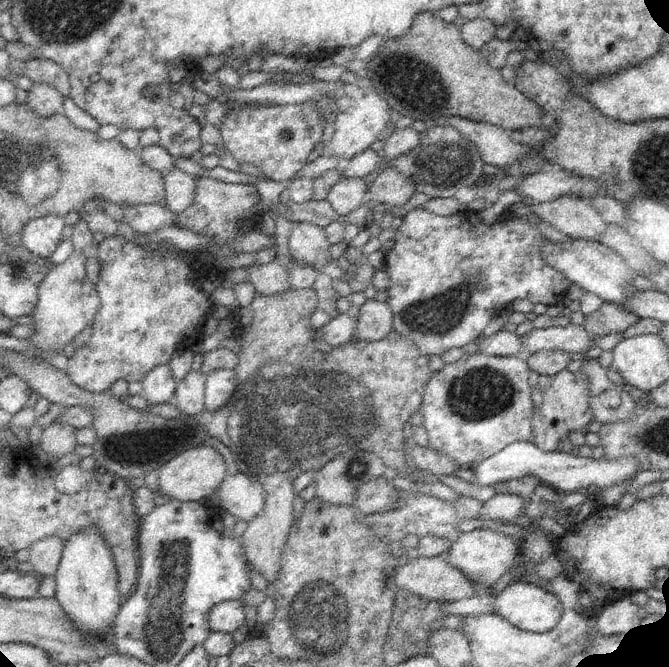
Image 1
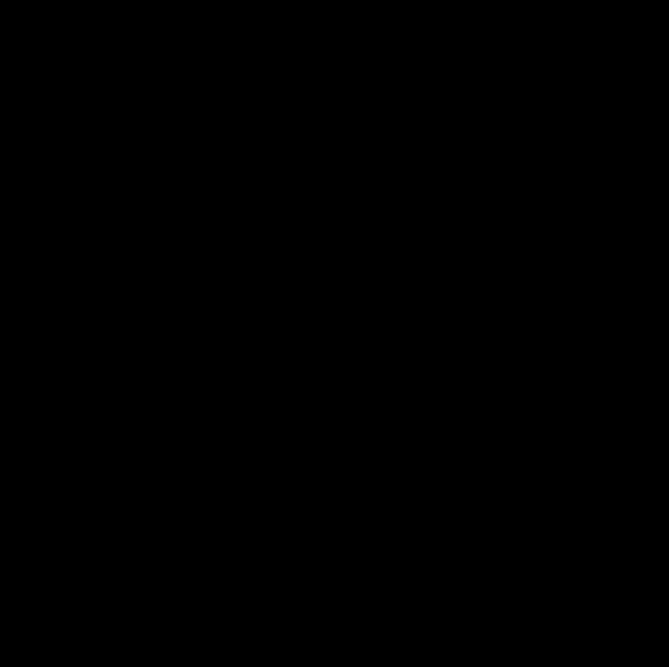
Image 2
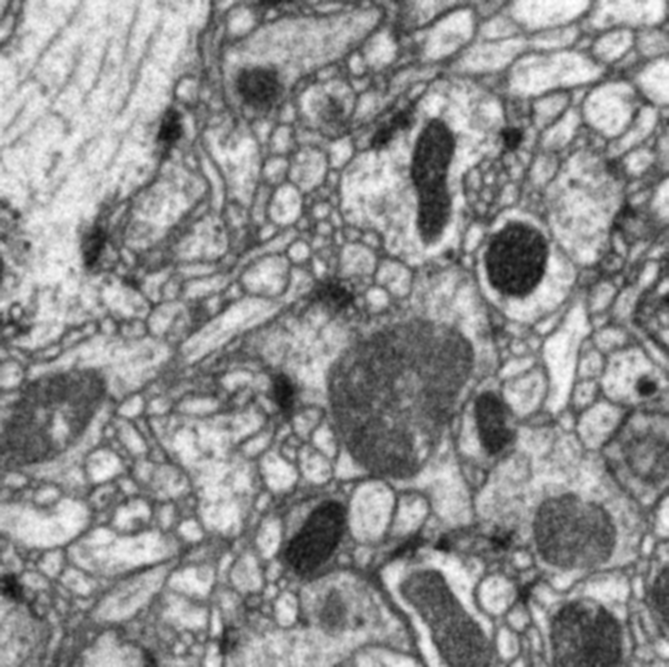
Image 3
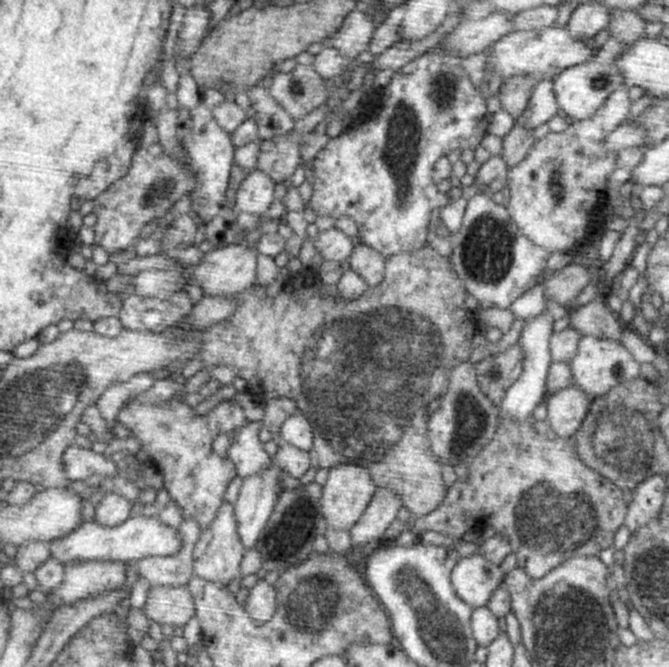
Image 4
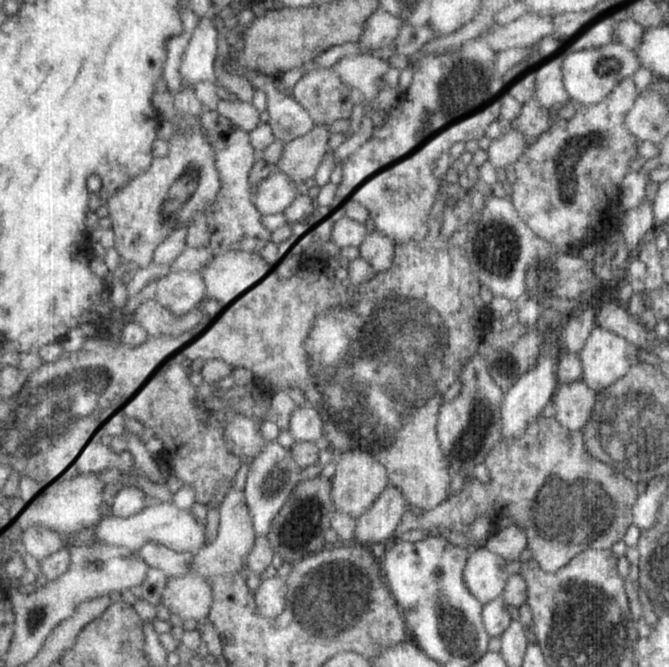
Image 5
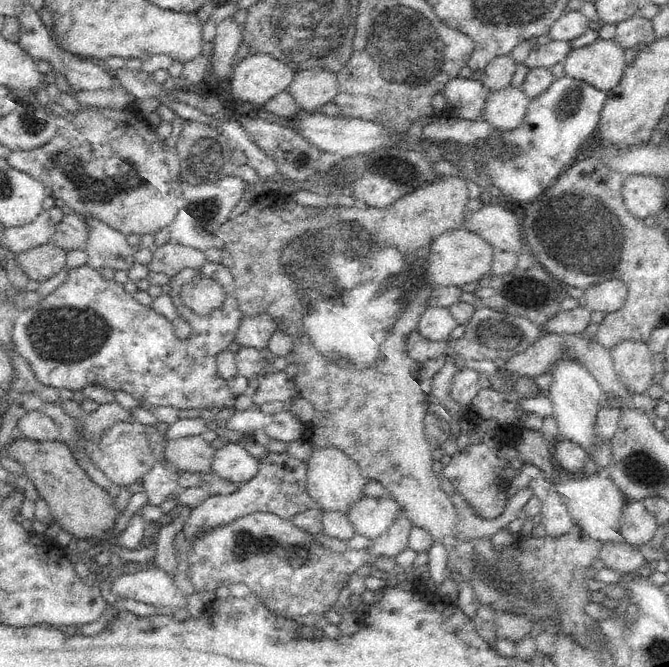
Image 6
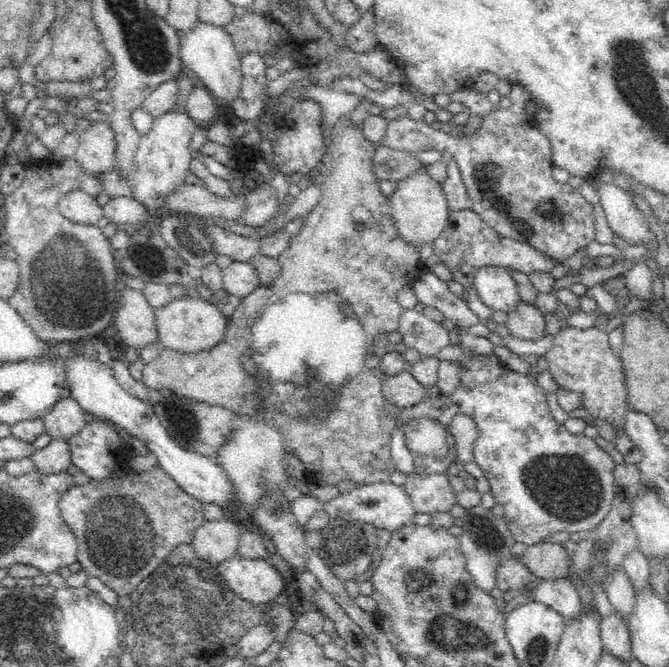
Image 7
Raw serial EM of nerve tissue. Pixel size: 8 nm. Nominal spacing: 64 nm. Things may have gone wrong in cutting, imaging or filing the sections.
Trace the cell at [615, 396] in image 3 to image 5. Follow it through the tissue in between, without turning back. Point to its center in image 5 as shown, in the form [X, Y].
[606, 357]

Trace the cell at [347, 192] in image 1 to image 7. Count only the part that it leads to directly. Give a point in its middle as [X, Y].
[497, 290]

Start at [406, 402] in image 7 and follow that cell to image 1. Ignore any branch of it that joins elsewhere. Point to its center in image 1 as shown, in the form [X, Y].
[375, 322]

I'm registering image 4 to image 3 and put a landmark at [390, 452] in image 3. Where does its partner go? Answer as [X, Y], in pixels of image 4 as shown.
[364, 442]

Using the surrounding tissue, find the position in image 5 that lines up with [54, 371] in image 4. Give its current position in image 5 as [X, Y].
[72, 376]

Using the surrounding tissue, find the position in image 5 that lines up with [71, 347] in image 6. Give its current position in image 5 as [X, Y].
[450, 87]

